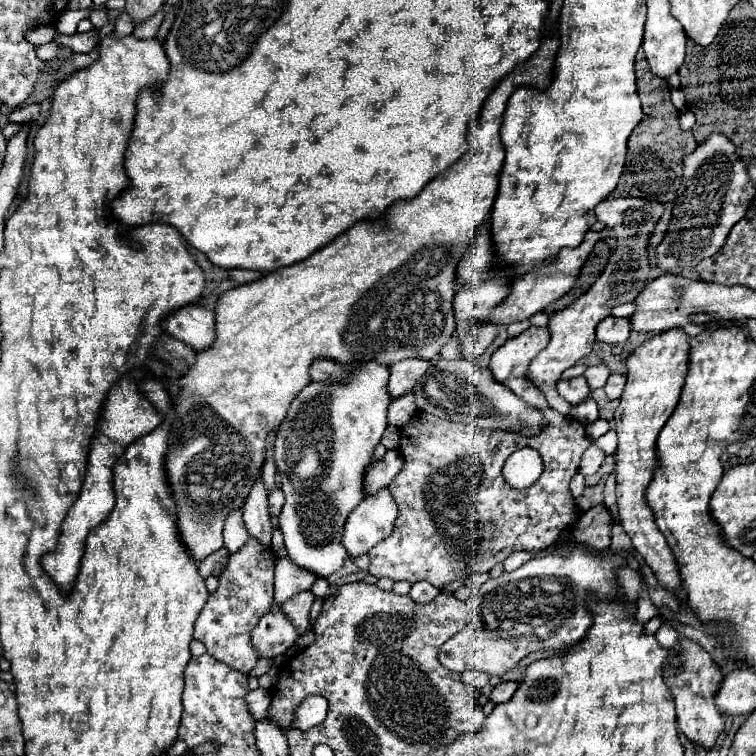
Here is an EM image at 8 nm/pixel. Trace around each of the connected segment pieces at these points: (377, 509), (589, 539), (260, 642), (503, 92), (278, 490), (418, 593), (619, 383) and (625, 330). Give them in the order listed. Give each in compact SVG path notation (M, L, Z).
M388 489L366 497L346 519L342 543L350 559L366 555L376 543L390 537L394 519L398 515L396 503Z
M594 505L590 511L580 515L574 529L574 539L578 543L586 543L596 551L606 551L610 547L610 537L612 537L610 507Z
M274 607L268 615L264 615L252 631L252 645L258 649L260 657L278 657L288 651L296 639L296 625L286 619L280 607Z
M554 35L552 39L544 39L544 45L522 65L518 65L504 81L498 83L498 87L492 91L492 95L488 97L488 101L484 103L484 109L480 113L480 121L476 127L470 129L468 133L468 143L470 143L470 151L456 161L454 165L450 165L446 171L442 171L436 179L432 179L414 199L404 199L404 201L396 201L384 215L380 215L378 219L364 219L358 221L352 229L344 231L342 235L338 235L332 243L328 243L326 247L322 247L320 251L316 251L314 255L310 255L308 259L288 265L284 269L276 269L268 275L264 275L258 281L234 287L226 293L220 295L218 303L216 303L216 343L208 349L208 351L200 351L196 363L192 365L192 369L182 375L176 385L180 387L180 397L174 401L174 409L176 409L176 421L170 427L170 449L166 455L166 471L168 471L168 479L174 491L174 499L178 503L178 529L182 535L182 541L186 543L190 555L194 559L204 559L206 555L218 551L224 541L222 541L222 527L224 527L224 519L226 515L244 505L246 495L250 493L250 487L254 483L254 477L260 475L262 469L262 461L264 461L264 447L266 447L266 435L268 431L276 429L282 419L286 417L286 411L292 403L292 399L310 383L310 375L308 375L308 367L312 363L312 359L318 357L330 357L338 363L350 363L350 361L368 361L374 359L382 365L392 365L400 359L408 359L408 357L422 357L422 359L432 359L434 355L440 353L440 349L448 343L448 339L454 333L454 309L452 309L452 301L456 295L456 265L458 261L464 257L472 233L476 231L476 227L480 225L480 221L490 217L492 211L492 203L496 199L496 191L498 191L498 173L502 167L502 159L504 159L504 151L502 151L502 143L500 143L500 125L502 125L502 115L504 115L504 107L508 97L512 95L512 85L536 85L536 87L546 87L548 85L548 77L552 73L552 61L556 57L556 49L558 49L558 35Z
M274 485L274 489L270 491L270 515L278 515L282 505L284 505L284 491L280 485Z
M420 581L420 583L414 583L414 585L412 585L412 589L410 589L410 599L416 601L416 603L428 603L428 601L432 601L438 593L440 593L440 589L432 587L432 583Z
M612 373L612 375L608 377L608 381L606 381L606 385L604 385L604 391L606 391L608 399L620 399L622 389L624 389L624 381L626 381L624 375Z
M606 317L604 321L598 323L596 327L596 339L598 341L604 341L604 343L612 343L612 345L618 345L618 343L624 343L630 335L630 323L628 319L622 319L622 317Z

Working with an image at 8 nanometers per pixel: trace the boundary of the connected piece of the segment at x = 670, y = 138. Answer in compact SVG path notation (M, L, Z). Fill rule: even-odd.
M646 59L636 61L636 77L638 77L638 93L644 109L644 119L632 131L628 139L628 153L624 173L620 177L618 187L610 193L610 197L646 197L662 203L674 201L676 191L682 181L682 161L684 155L690 155L698 143L692 133L686 133L678 125L678 109L670 101L670 89L664 79L654 77L648 69Z

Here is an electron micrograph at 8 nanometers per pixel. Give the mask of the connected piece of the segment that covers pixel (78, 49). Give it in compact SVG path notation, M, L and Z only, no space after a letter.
M74 33L74 35L56 35L56 39L64 45L68 45L74 53L90 53L96 47L96 33Z

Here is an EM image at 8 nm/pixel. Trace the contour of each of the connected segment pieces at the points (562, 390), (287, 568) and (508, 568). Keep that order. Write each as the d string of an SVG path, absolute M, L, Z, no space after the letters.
M574 377L574 379L568 379L568 381L560 379L560 383L558 383L556 387L558 387L560 397L564 397L564 399L566 399L568 403L572 403L572 405L582 403L582 401L592 393L584 377Z
M282 557L276 561L274 577L276 577L276 583L274 583L274 603L276 605L282 605L296 593L308 591L312 583L316 581L316 575L310 575L308 571L302 571L300 567L292 565L288 557Z
M518 551L510 554L505 561L504 570L506 572L512 572L516 570L520 565L536 557L536 553L530 551Z

